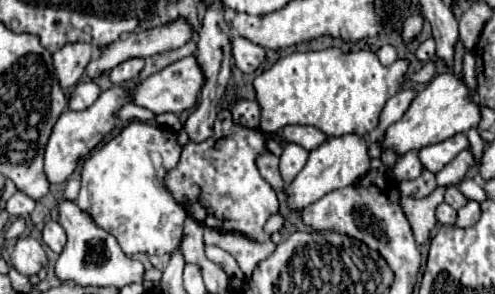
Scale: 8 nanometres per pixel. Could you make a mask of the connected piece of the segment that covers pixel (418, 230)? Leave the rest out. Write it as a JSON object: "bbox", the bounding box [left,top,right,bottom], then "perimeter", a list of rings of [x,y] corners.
{"bbox":[399,187,445,245],"perimeter":[[[437,187],[429,197],[423,197],[423,199],[401,197],[401,201],[399,201],[403,207],[403,213],[413,229],[413,237],[419,245],[423,245],[429,239],[431,229],[437,225],[435,209],[443,201],[443,191],[445,191],[445,187]]]}

